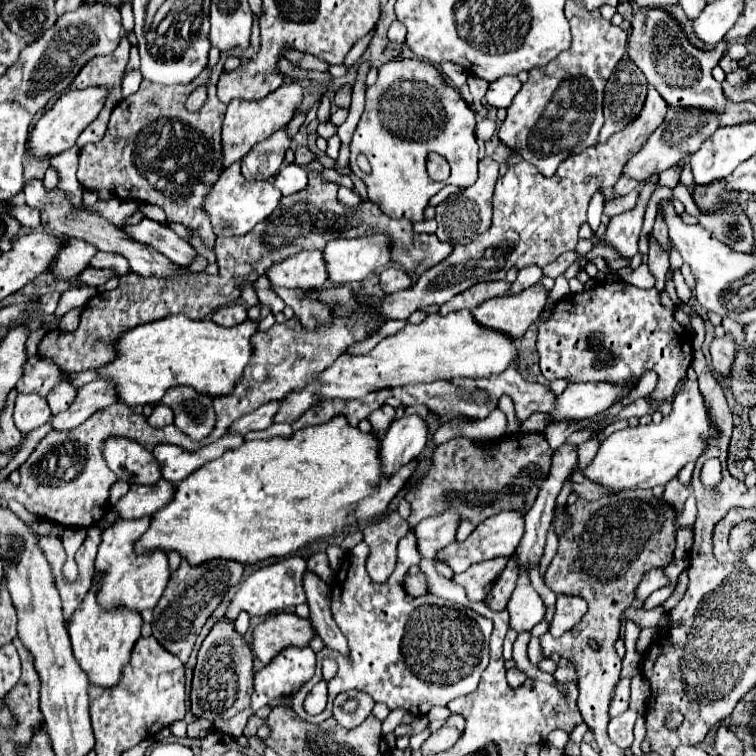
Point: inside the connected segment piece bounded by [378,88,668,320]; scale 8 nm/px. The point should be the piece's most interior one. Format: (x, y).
(536, 219)

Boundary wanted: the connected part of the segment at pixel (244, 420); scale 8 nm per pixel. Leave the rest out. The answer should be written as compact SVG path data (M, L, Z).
M272 400L272 402L266 402L264 406L260 406L258 410L250 412L248 416L242 416L240 420L236 420L230 430L232 432L240 432L240 434L246 434L250 430L264 430L272 424L272 418L276 416L276 410L280 408L280 400Z

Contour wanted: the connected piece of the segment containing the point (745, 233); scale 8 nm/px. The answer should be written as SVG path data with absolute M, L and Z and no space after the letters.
M700 212L696 218L702 228L712 232L718 240L728 244L730 248L740 250L740 252L752 250L752 246L754 246L752 226L750 226L750 220L744 212L736 212L734 216L728 216L728 214L708 216L708 214Z

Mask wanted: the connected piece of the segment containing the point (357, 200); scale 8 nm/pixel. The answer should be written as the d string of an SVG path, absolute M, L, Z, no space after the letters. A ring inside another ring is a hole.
M340 186L340 190L338 190L338 202L344 204L344 206L360 206L362 198L358 194L354 194L352 190Z

